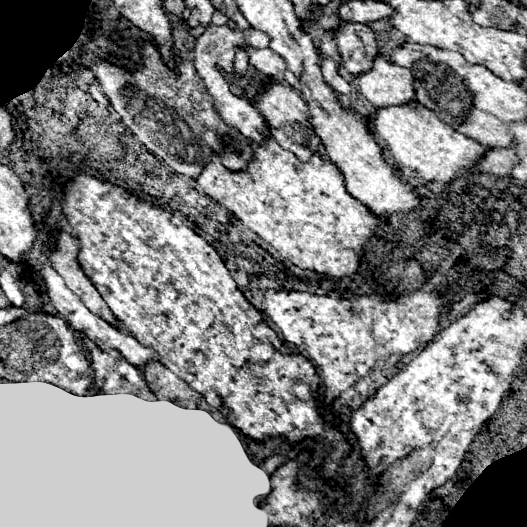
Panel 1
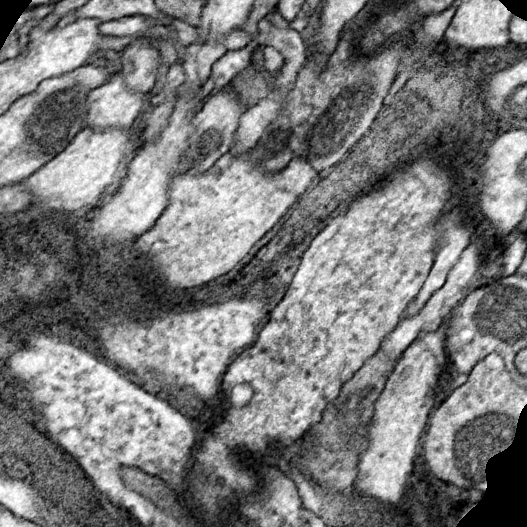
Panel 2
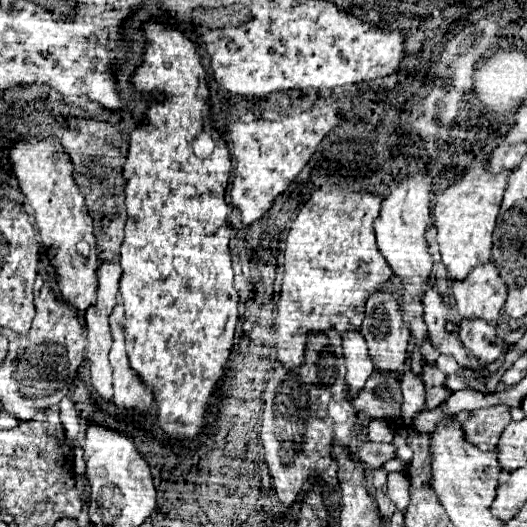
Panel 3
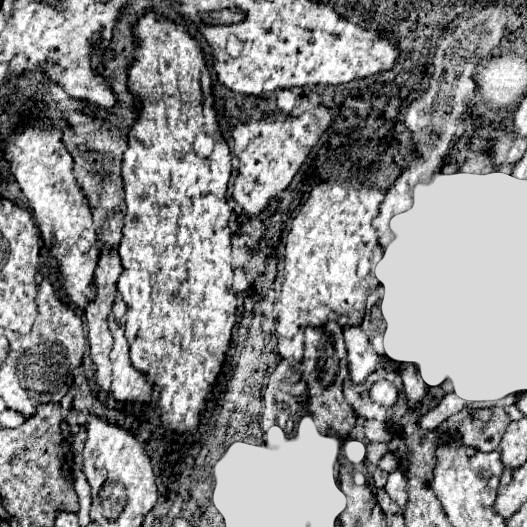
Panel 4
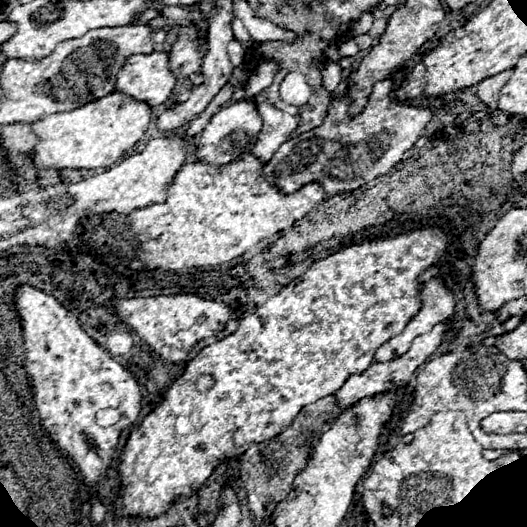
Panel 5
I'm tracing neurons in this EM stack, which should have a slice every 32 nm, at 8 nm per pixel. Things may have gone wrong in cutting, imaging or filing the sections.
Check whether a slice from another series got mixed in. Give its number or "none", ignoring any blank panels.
none

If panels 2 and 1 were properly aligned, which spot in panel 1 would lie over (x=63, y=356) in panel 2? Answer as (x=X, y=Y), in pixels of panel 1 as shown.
(x=474, y=328)

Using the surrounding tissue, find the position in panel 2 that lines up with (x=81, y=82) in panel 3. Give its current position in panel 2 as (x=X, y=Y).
(x=300, y=518)

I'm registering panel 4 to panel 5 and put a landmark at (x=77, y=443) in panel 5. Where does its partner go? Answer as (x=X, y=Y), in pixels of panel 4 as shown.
(x=232, y=7)

